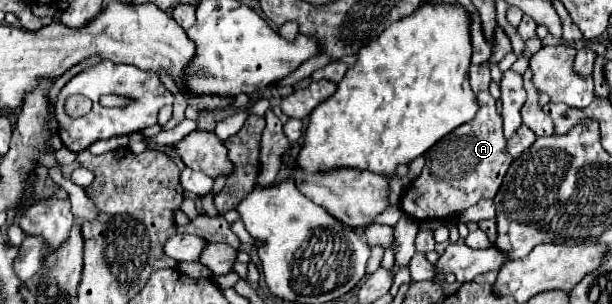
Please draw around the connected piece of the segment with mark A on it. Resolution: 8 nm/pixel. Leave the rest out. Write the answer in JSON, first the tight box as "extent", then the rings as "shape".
{"extent":[402,65,514,221],"shape":[[[470,65],[468,81],[478,97],[478,113],[472,121],[460,125],[446,137],[442,137],[424,157],[426,167],[422,175],[410,185],[402,197],[402,209],[406,215],[418,221],[442,221],[452,215],[460,215],[480,199],[494,199],[502,179],[514,161],[506,153],[506,141],[502,135],[502,117],[496,113],[494,97],[488,91],[490,69],[488,65]]]}

